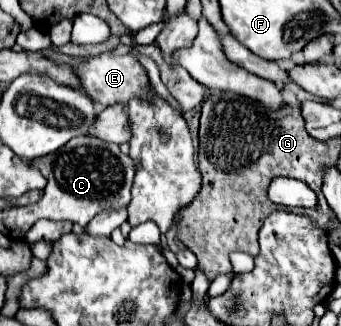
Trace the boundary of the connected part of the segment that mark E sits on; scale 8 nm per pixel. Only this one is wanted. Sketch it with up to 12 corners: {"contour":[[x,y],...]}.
{"contour":[[130,54],[78,64],[80,88],[100,106],[146,96],[146,70]]}

